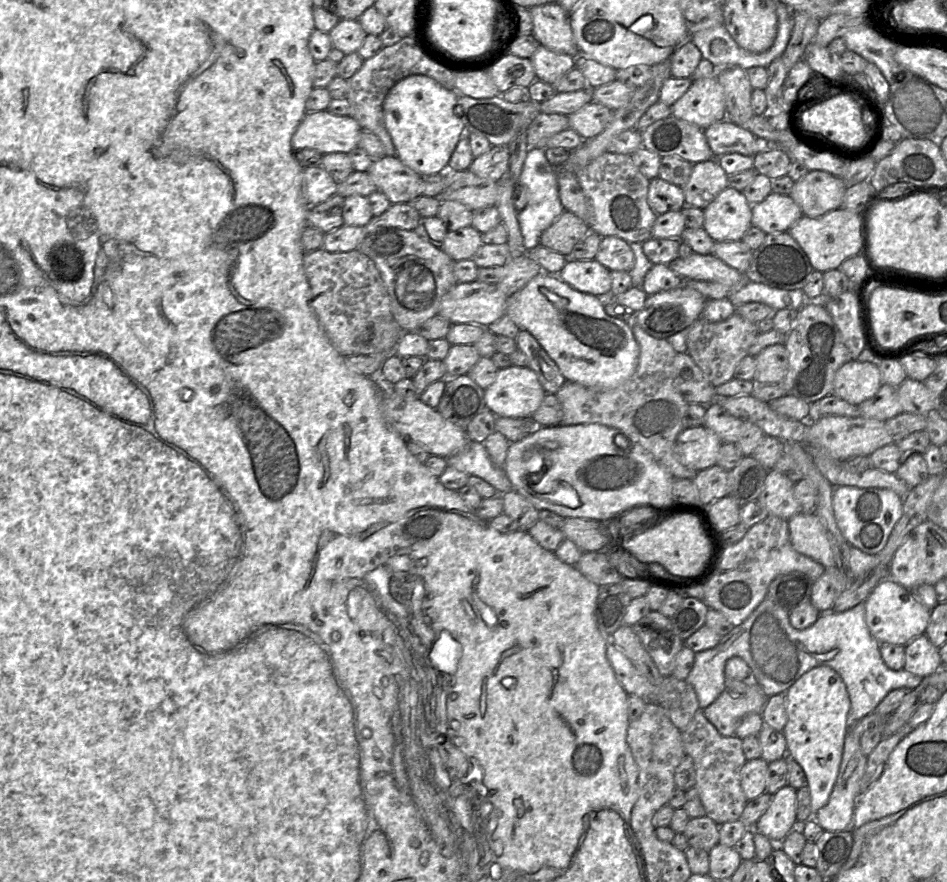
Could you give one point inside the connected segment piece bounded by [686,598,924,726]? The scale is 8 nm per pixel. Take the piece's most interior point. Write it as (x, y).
(778, 655)

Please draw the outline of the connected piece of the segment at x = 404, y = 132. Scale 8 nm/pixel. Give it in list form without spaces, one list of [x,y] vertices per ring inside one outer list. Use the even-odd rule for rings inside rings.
[[[411,75],[398,81],[383,103],[384,125],[403,164],[422,176],[442,174],[460,139],[465,124],[459,115],[459,93],[448,90],[425,75]]]

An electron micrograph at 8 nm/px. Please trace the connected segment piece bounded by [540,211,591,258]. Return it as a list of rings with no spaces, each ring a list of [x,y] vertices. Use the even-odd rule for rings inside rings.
[[[565,211],[541,234],[540,245],[570,258],[575,245],[590,231],[581,218]]]

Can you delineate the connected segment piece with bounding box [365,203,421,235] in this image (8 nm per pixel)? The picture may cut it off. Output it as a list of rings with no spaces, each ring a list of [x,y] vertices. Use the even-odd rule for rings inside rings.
[[[411,203],[391,204],[381,216],[374,216],[365,226],[367,235],[377,232],[380,228],[400,228],[415,230],[421,216]]]

